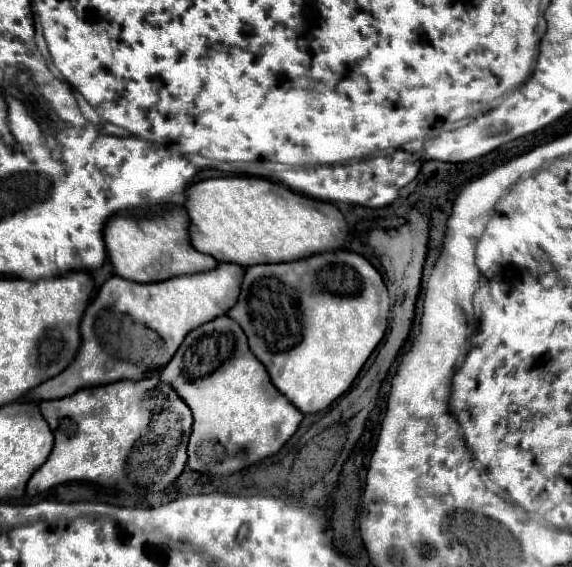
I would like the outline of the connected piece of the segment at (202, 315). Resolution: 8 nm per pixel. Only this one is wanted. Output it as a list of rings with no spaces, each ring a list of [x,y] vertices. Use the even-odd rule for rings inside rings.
[[[221,263],[209,273],[183,275],[147,285],[121,277],[107,279],[81,321],[83,343],[77,357],[63,373],[33,389],[29,397],[33,401],[61,399],[83,387],[107,385],[121,379],[139,381],[143,375],[163,369],[189,331],[205,321],[213,321],[213,317],[225,315],[237,303],[243,273],[241,265]]]

